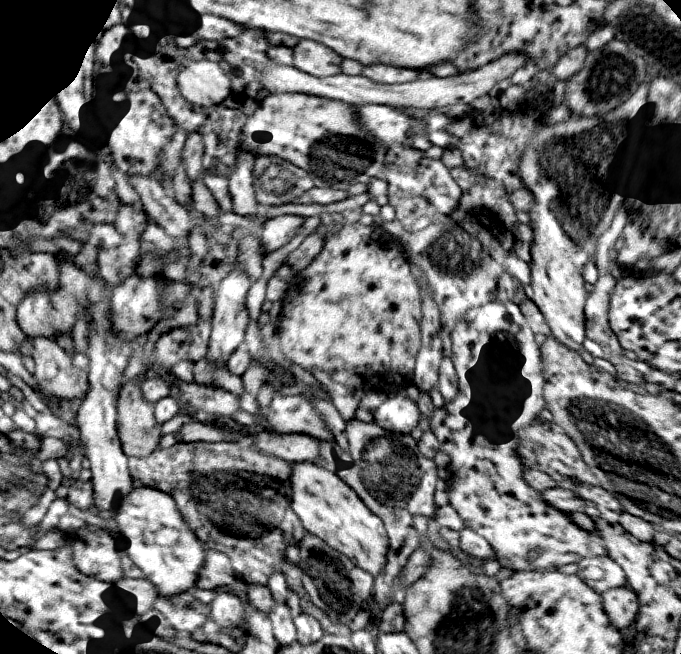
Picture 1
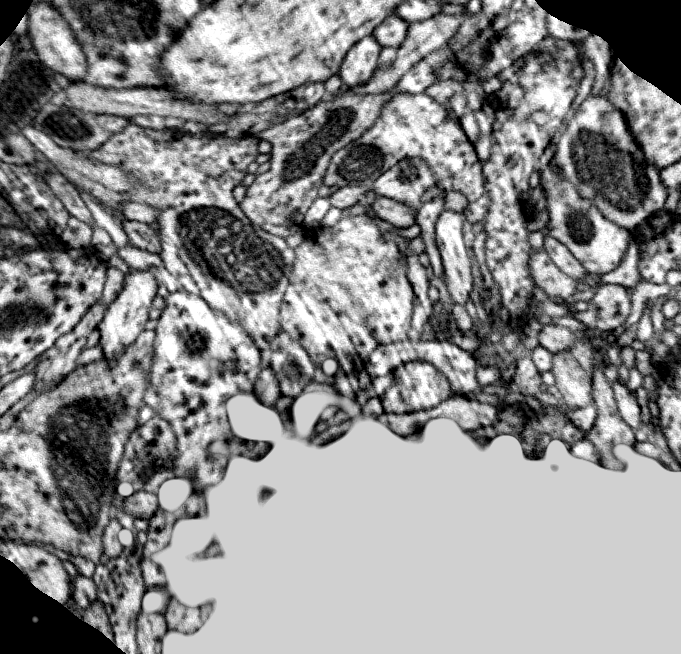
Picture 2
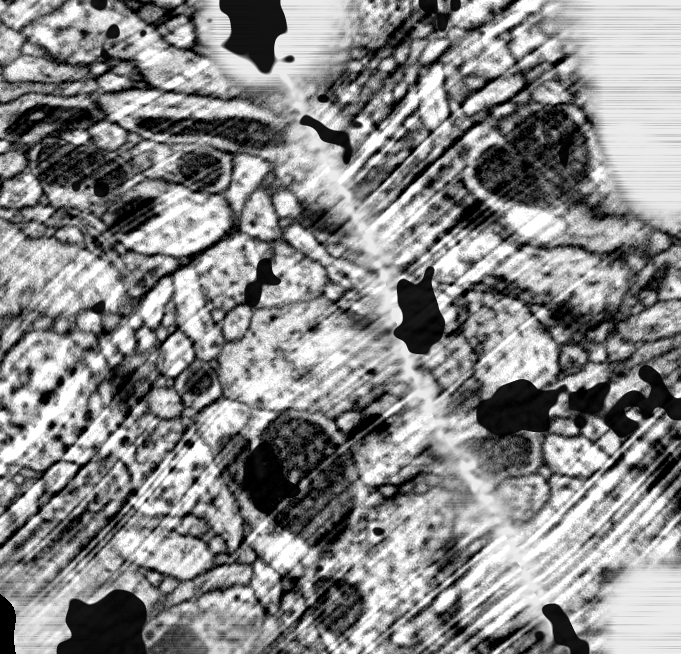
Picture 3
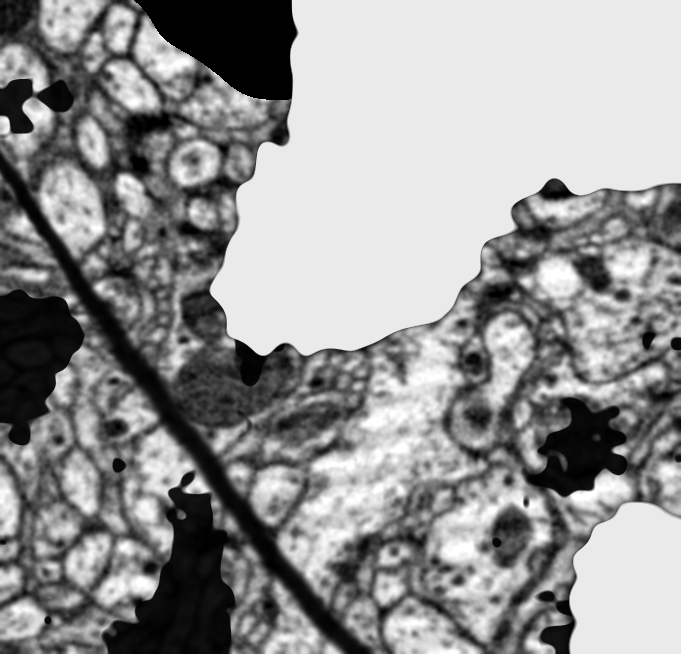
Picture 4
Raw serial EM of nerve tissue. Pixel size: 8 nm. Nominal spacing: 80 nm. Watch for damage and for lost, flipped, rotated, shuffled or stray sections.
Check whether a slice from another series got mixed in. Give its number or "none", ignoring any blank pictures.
4

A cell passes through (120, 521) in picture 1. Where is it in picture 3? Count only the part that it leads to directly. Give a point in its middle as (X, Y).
(92, 30)

